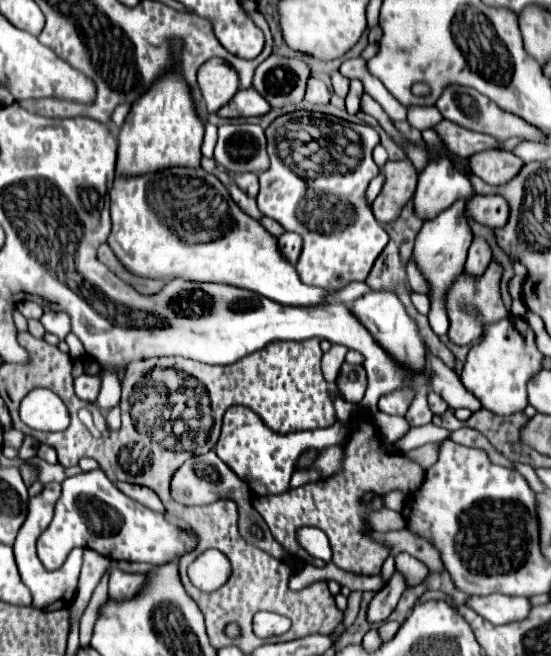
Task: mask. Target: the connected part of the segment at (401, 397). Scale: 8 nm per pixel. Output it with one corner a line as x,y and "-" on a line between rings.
404,389
404,393
390,393
380,397
378,401
378,409
386,415
406,415
408,411
408,401
412,401
412,393
408,393
408,389

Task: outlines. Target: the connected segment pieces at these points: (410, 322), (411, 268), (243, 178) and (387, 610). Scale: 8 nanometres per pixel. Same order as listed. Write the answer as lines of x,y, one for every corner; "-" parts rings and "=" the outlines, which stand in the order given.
376,289
366,293
362,299
352,303
352,313
360,319
364,327
372,333
372,337
396,357
396,361
404,361
404,365
424,365
426,363
426,345
418,333
416,321
406,313
404,303
400,301
398,293
392,289
=
410,257
408,265
406,265
406,275
408,275
408,283
412,287
412,291
418,291
418,293
424,293
428,295
430,293
430,283
426,281
426,277
422,275
422,271
418,269
414,257
=
240,173
234,177
234,183
244,189
248,195
256,197
258,195
258,175
256,173
=
396,569
394,575
390,577
390,581
372,599
372,603
368,607
368,621
370,623
386,621
388,615
392,613
392,609
396,607
400,595
406,591
406,587
408,587
406,585
406,577

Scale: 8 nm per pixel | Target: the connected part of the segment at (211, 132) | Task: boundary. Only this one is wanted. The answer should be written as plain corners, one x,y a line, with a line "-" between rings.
206,125
206,135
204,135
204,143
202,143
202,155
204,157
212,157
216,145
216,125

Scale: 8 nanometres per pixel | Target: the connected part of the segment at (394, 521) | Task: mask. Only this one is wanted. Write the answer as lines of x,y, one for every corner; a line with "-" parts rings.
382,509
380,513
372,515
370,517
372,523
376,523
376,529
380,531
390,531
390,529
404,529
406,527
406,521
400,513
396,511
390,511
390,509

